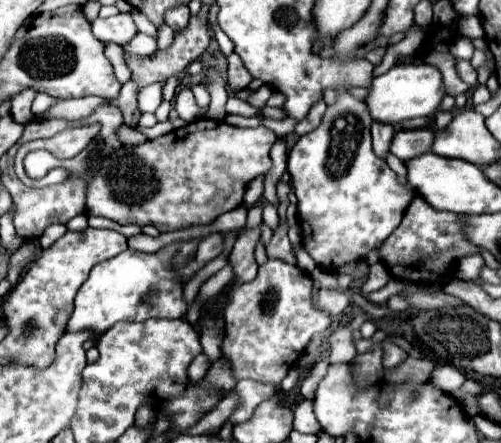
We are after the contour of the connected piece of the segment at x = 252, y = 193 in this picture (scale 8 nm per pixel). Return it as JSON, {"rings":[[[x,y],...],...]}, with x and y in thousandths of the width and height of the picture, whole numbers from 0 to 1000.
{"rings":[[[517,397],[495,413],[485,445],[485,460],[493,472],[523,440],[527,429],[525,406],[527,397]]]}

